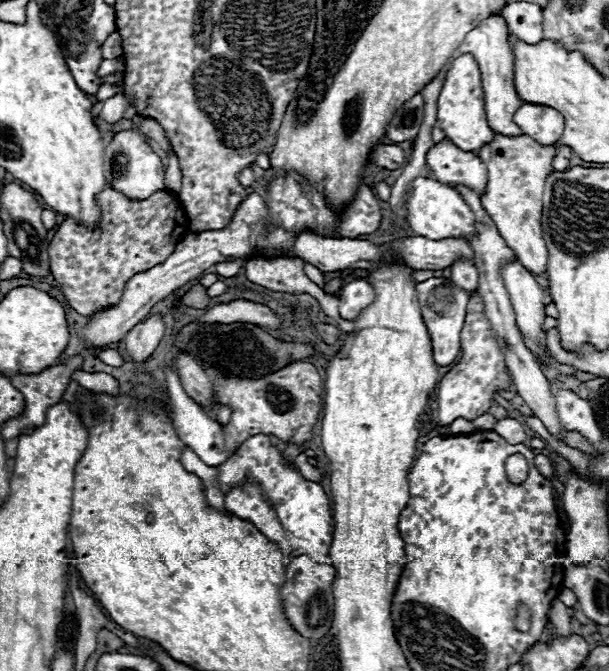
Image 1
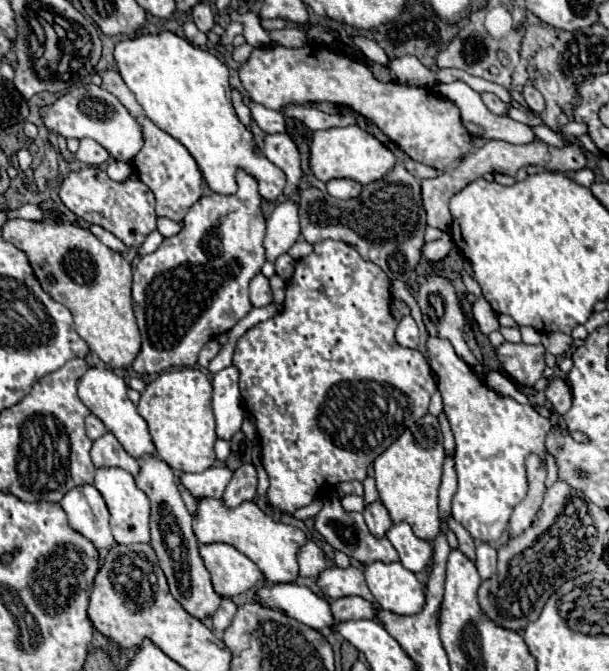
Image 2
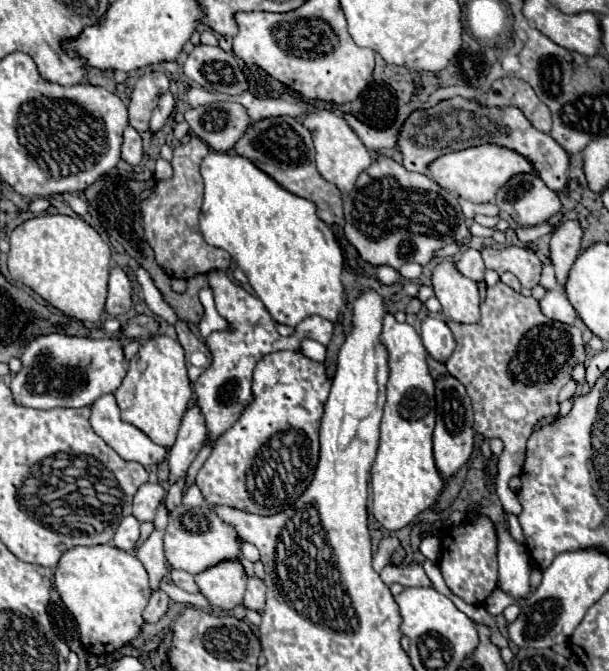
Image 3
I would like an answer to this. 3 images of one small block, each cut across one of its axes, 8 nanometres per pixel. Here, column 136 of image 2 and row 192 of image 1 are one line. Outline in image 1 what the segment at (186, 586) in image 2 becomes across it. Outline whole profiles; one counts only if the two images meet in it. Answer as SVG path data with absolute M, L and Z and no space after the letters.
M442 140L440 144L430 148L430 152L426 154L426 162L438 182L450 186L464 184L478 196L486 192L488 168L474 152L464 152L450 140Z

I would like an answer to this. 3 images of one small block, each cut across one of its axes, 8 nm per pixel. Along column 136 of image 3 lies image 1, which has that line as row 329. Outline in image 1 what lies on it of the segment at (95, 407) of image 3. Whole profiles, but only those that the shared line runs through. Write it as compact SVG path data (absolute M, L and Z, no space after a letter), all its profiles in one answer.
M430 278L426 282L420 282L416 286L418 298L420 298L420 310L426 322L426 328L432 338L432 350L434 360L438 366L452 364L460 354L460 334L466 320L466 308L468 308L468 294L462 292L456 284L452 284L450 278Z

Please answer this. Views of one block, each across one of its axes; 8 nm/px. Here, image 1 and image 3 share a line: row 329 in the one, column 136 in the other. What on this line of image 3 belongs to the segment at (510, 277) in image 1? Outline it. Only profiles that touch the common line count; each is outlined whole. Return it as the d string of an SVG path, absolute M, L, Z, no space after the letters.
M126 516L114 534L114 546L132 552L138 538L140 538L140 522L134 516Z

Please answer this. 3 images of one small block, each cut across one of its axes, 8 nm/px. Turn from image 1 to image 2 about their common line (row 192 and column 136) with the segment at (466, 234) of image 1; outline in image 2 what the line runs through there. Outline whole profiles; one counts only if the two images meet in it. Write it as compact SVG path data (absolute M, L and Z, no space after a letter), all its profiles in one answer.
M90 368L82 380L78 382L78 396L84 402L84 406L90 408L90 412L94 416L98 416L106 428L118 438L118 442L124 446L124 450L134 456L134 458L142 458L142 456L154 456L156 454L156 446L152 442L152 436L148 432L148 424L146 420L136 412L136 406L130 402L128 398L128 386L124 384L124 380L120 376L116 376L110 370L102 370L102 368Z

